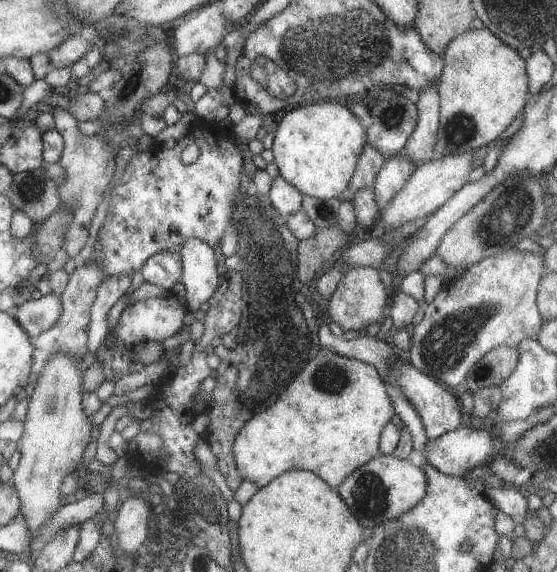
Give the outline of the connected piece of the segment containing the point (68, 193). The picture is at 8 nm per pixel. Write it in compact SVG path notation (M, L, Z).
M58 106L54 107L52 114L55 117L56 129L64 134L67 143L65 152L59 161L66 168L67 180L59 186L63 203L73 209L73 222L63 247L64 251L73 258L86 248L88 241L90 241L92 221L98 213L104 192L110 187L110 183L116 175L116 154L112 151L109 140L101 133L93 136L84 135L80 131L81 121L76 119L70 110Z

